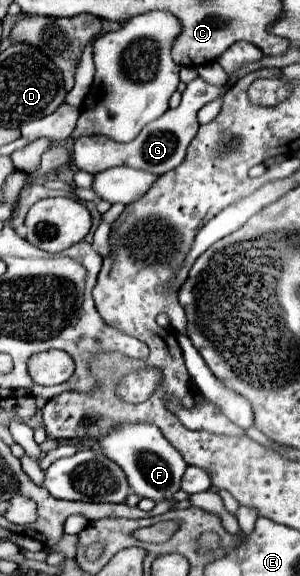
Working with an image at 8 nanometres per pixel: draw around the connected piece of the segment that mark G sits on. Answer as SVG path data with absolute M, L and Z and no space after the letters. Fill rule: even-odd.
M194 78L186 90L182 92L182 102L178 108L170 108L168 112L164 112L158 120L150 122L132 142L114 142L108 140L108 136L80 136L74 140L74 148L72 148L72 162L76 164L78 170L90 172L90 174L98 174L102 170L114 168L114 166L130 166L136 170L144 170L150 174L166 174L170 170L174 170L176 166L180 166L184 162L186 156L186 148L192 142L192 138L198 132L198 110L212 102L214 98L218 98L222 92L226 92L230 88L230 82L226 82L224 86L212 86L206 84L202 78ZM84 166L92 166L92 168L84 168Z

